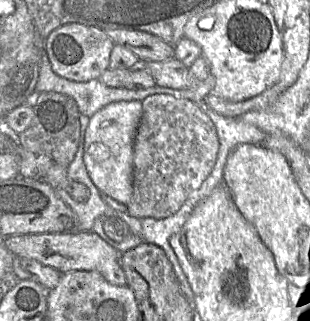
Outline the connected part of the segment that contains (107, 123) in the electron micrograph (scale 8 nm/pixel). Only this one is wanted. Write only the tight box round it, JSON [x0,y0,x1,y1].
[83,102,142,205]

